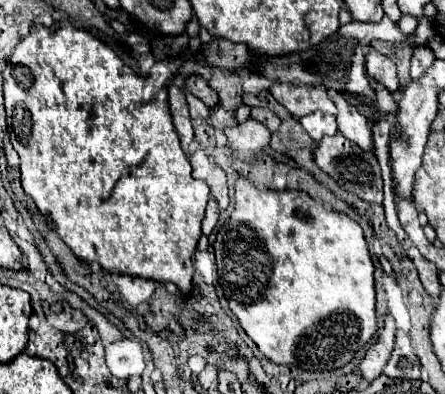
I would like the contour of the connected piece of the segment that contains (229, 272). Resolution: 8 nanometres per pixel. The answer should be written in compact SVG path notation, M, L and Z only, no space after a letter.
M246 178L236 180L236 204L230 220L220 228L216 242L214 242L214 254L216 254L216 266L218 266L218 278L222 292L230 304L230 310L240 320L240 326L244 332L252 338L252 342L258 346L258 350L274 364L280 366L298 366L300 370L310 372L330 372L336 368L346 366L360 348L364 348L378 332L378 320L376 320L376 288L374 288L374 262L368 252L368 244L364 240L362 228L358 222L354 222L350 216L342 212L328 212L324 210L322 202L310 198L306 192L298 190L260 190Z

